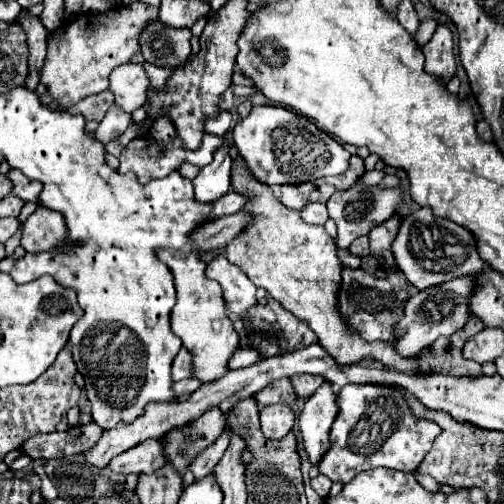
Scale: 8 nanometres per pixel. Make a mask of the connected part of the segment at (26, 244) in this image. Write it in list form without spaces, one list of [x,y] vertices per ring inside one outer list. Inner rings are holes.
[[[37,206],[37,210],[25,220],[21,246],[27,252],[43,252],[47,248],[55,248],[63,236],[63,216],[59,212]]]

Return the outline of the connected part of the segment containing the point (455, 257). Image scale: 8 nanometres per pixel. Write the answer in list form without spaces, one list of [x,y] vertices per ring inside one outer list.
[[[429,206],[419,208],[417,212],[411,212],[403,218],[391,250],[401,272],[419,290],[443,284],[455,276],[475,274],[487,268],[487,262],[481,260],[481,256],[477,254],[475,236],[471,234],[471,230],[435,216]]]

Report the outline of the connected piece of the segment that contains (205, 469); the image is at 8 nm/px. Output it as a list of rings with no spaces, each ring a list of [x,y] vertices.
[[[223,432],[223,434],[225,434],[223,438],[219,438],[211,448],[201,452],[201,456],[197,456],[195,462],[191,464],[191,472],[195,474],[197,480],[201,480],[201,478],[205,478],[205,476],[209,476],[213,472],[215,464],[221,460],[225,448],[229,446],[229,432]]]

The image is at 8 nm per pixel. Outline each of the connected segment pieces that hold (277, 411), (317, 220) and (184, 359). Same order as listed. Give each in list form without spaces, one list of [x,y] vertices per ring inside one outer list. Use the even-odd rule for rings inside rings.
[[[275,404],[261,410],[261,430],[267,438],[283,438],[291,432],[295,424],[295,414],[289,406]]]
[[[307,204],[301,210],[301,218],[309,224],[325,224],[325,220],[329,216],[327,216],[327,208],[323,204]]]
[[[181,348],[179,354],[175,356],[171,376],[173,376],[173,380],[183,380],[183,378],[191,376],[191,354],[185,348]]]

